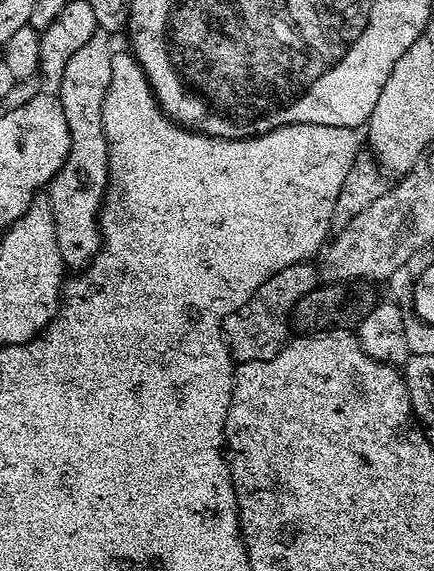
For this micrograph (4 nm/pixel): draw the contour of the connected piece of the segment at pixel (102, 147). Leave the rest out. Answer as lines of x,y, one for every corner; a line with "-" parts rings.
98,29
94,36
82,49
73,53
63,75
62,104
64,117
68,117
68,133
70,134
70,152
64,165
56,173
48,188
52,217
56,217
56,245
60,245
60,257
67,268
85,269
102,249
102,230
98,228
98,214
102,211
102,202
106,196
106,186
110,180
108,169
108,141
104,137
104,121
102,110
104,99
108,93
108,81
112,81
112,57
114,51
110,47
111,36

